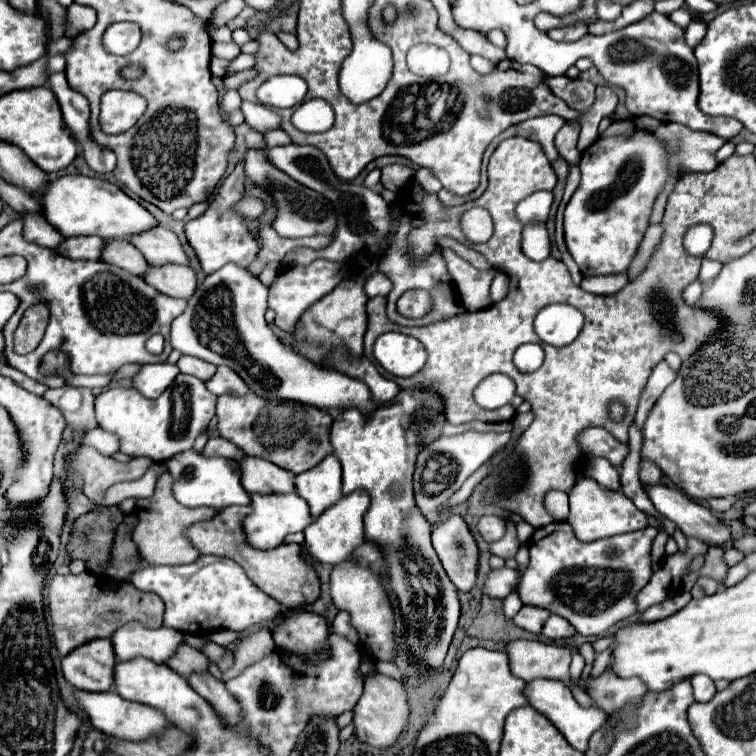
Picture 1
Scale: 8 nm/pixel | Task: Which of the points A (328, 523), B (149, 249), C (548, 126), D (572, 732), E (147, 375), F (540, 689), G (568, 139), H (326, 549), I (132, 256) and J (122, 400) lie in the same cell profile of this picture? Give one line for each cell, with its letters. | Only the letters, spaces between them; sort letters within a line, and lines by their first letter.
A H
B
C
D F
E
G
I
J

